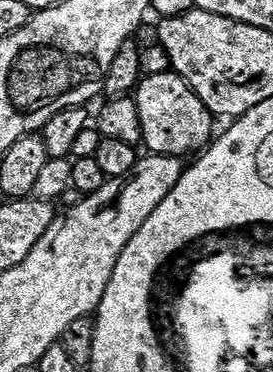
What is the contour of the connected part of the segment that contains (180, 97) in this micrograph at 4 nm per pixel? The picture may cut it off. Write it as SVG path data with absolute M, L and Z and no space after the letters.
M176 72L143 76L133 89L137 118L141 118L141 144L148 153L161 156L186 157L186 152L194 153L202 149L212 139L210 110L197 98L197 94Z

